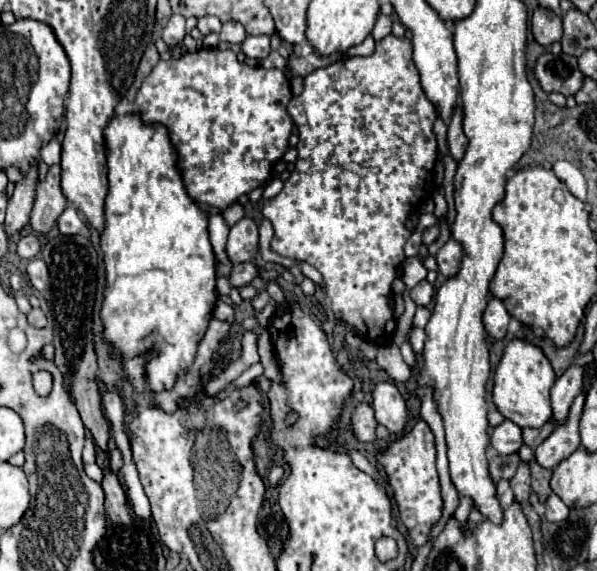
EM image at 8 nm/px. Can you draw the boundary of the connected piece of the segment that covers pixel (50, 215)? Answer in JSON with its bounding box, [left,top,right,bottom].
[30,166,66,234]

